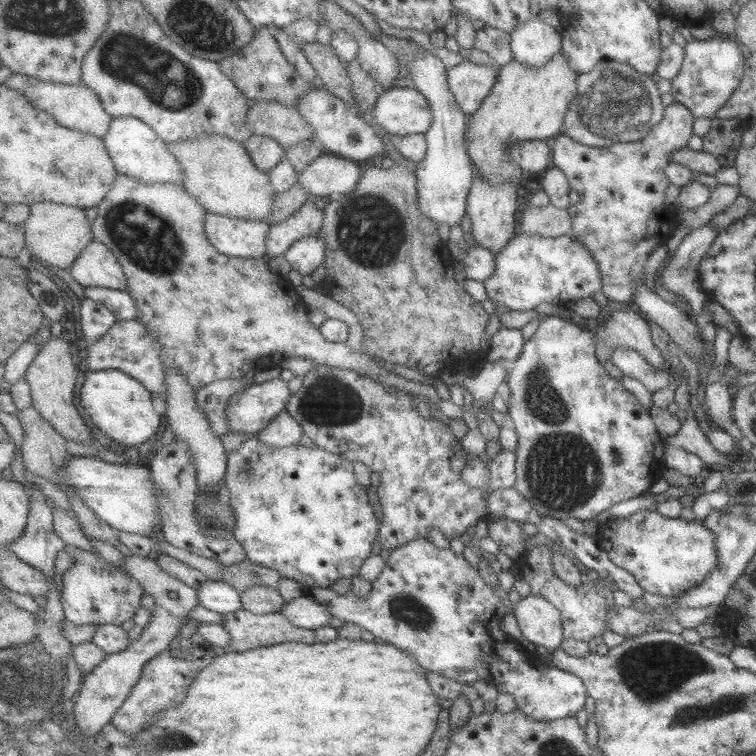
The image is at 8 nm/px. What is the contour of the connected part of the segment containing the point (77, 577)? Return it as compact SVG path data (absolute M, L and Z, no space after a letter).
M68 545L66 551L74 558L74 565L62 576L63 601L69 621L79 625L105 625L113 622L116 625L121 625L136 618L136 614L142 606L142 596L146 595L144 588L140 586L140 582L132 580L122 567L112 564L101 555L96 555L96 553L80 549L80 547L74 545Z

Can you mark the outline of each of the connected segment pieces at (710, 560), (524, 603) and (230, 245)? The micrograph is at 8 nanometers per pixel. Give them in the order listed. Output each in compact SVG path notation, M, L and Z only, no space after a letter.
M639 509L627 518L612 519L602 528L602 536L597 533L598 546L609 555L610 561L616 566L624 568L635 577L638 584L648 592L662 596L682 596L695 586L700 586L705 578L718 566L718 552L716 552L716 535L706 528L699 520L688 521L678 518L666 518L657 510Z
M530 594L522 597L513 609L523 636L532 644L545 646L551 652L561 646L561 612L551 602Z
M209 212L207 233L214 246L231 257L265 258L269 254L270 223Z

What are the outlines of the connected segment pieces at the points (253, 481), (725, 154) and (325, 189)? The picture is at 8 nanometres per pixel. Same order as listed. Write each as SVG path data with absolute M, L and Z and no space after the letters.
M253 438L247 440L236 451L229 455L229 470L227 473L227 481L225 482L225 491L228 494L230 502L234 507L239 527L235 532L236 540L239 540L244 546L244 549L248 552L249 559L275 568L284 574L287 578L292 578L302 585L312 586L317 589L321 587L332 587L342 578L354 578L361 574L364 563L368 561L374 555L374 544L376 541L381 541L381 526L376 516L376 510L370 502L370 492L364 486L358 484L358 478L356 478L356 472L354 472L356 464L354 461L350 461L345 456L333 454L331 451L317 446L302 446L302 444L296 444L284 449L274 450L272 447L268 447L268 444L260 442L260 439Z
M743 118L711 119L709 132L703 138L703 151L713 154L723 167L735 166L737 152L741 149L742 133L750 127Z
M331 153L310 163L299 175L308 192L321 197L352 194L365 176L354 159Z

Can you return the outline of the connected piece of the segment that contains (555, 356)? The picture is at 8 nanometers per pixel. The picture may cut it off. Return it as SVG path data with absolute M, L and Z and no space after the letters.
M547 315L539 319L537 331L525 341L520 356L512 362L513 369L509 372L507 380L504 383L508 406L508 423L514 426L518 436L518 449L515 474L516 483L514 488L526 497L526 500L544 516L555 519L565 520L567 518L578 518L578 520L593 520L604 510L608 510L614 504L630 498L636 498L648 493L648 490L658 480L664 478L666 470L666 461L664 460L664 440L660 438L656 424L652 422L650 414L646 407L642 406L634 394L624 387L622 381L610 377L604 363L601 363L596 356L595 336L592 332L584 330L572 322L569 317L558 317L558 315Z

